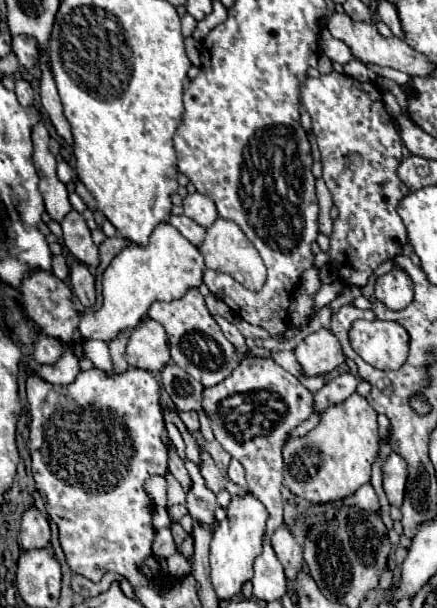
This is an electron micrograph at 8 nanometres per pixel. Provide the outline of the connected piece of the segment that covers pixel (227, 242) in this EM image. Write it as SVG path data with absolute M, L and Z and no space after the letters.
M217 219L211 227L207 227L205 241L199 245L199 253L203 255L205 269L227 273L251 291L259 291L259 287L263 287L265 283L265 265L259 253L255 251L253 243L243 235L243 231L239 231L239 227L235 227L235 223L231 221Z

